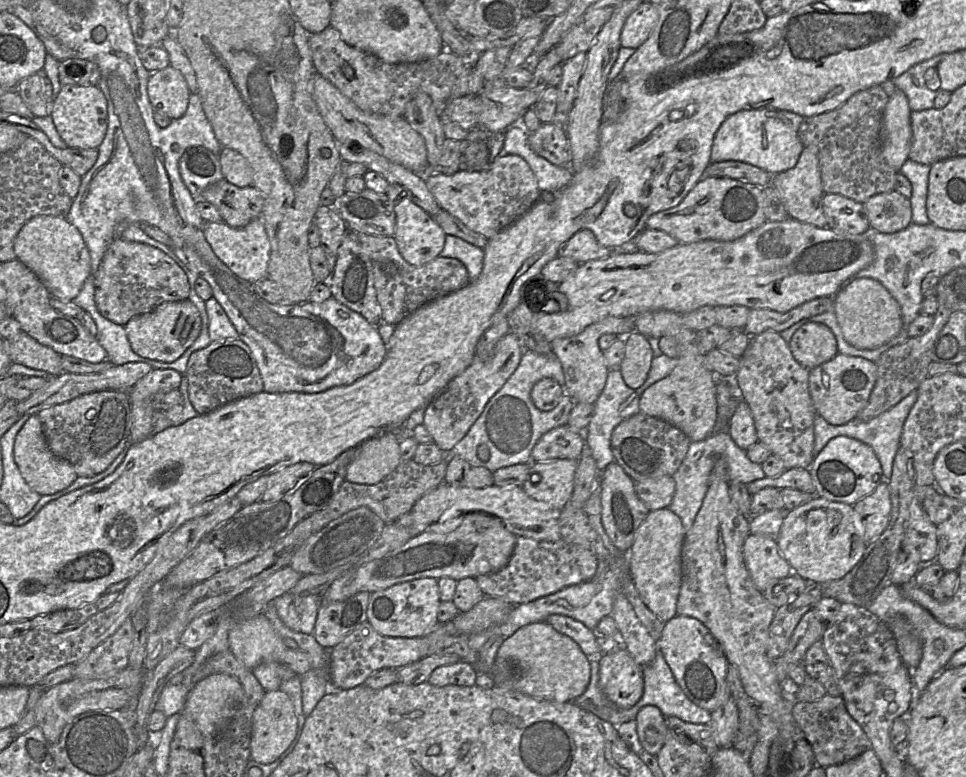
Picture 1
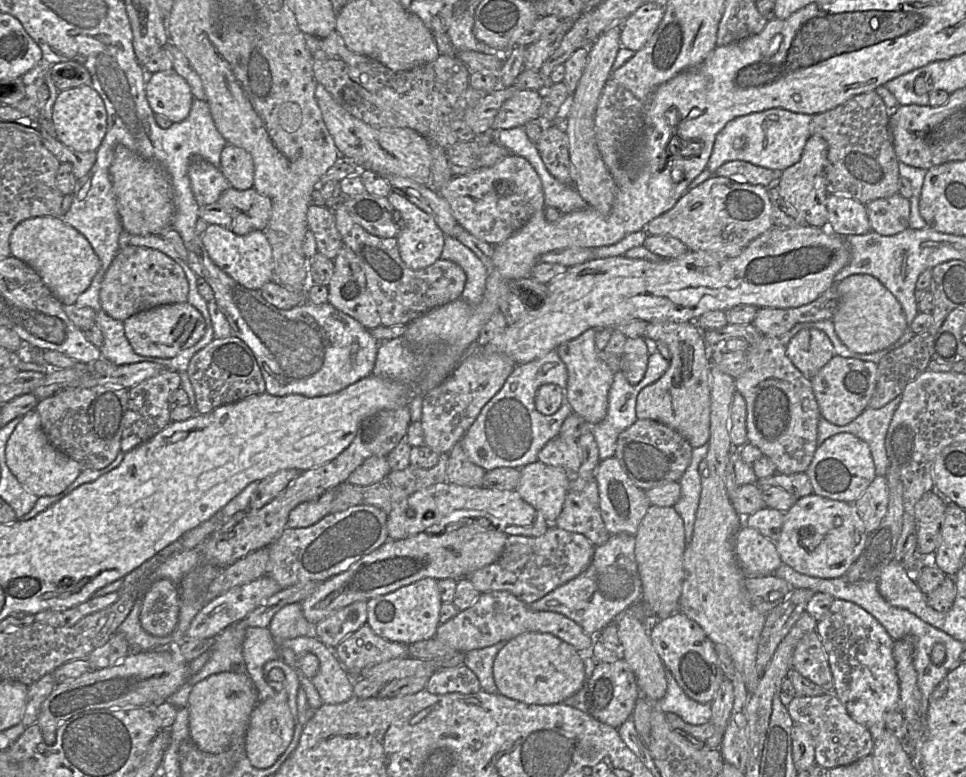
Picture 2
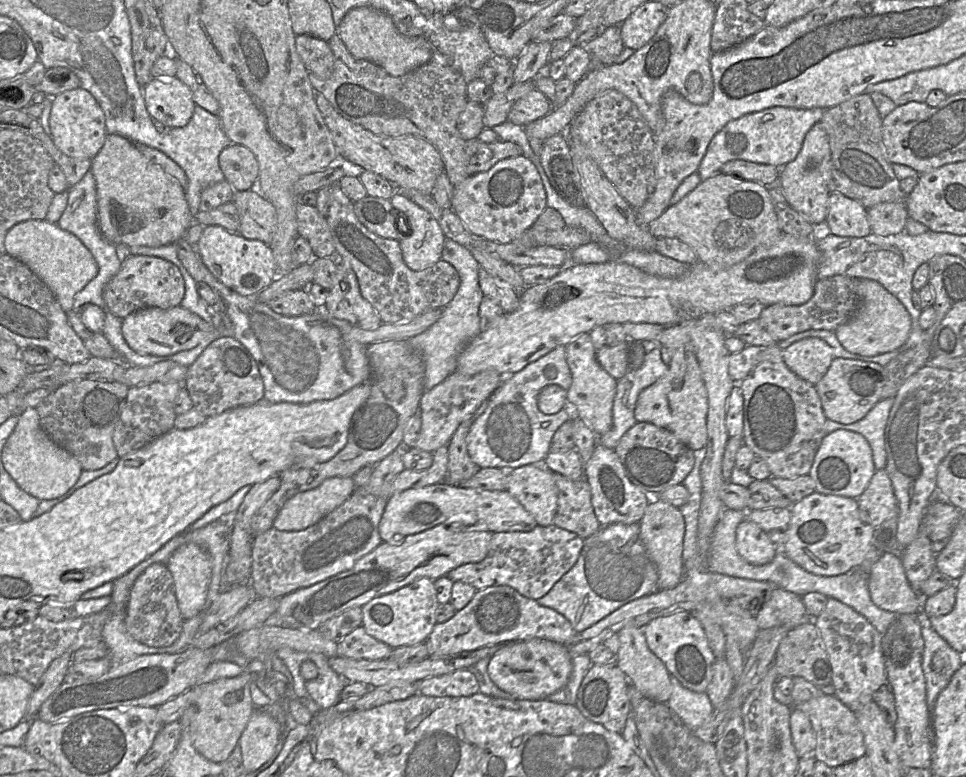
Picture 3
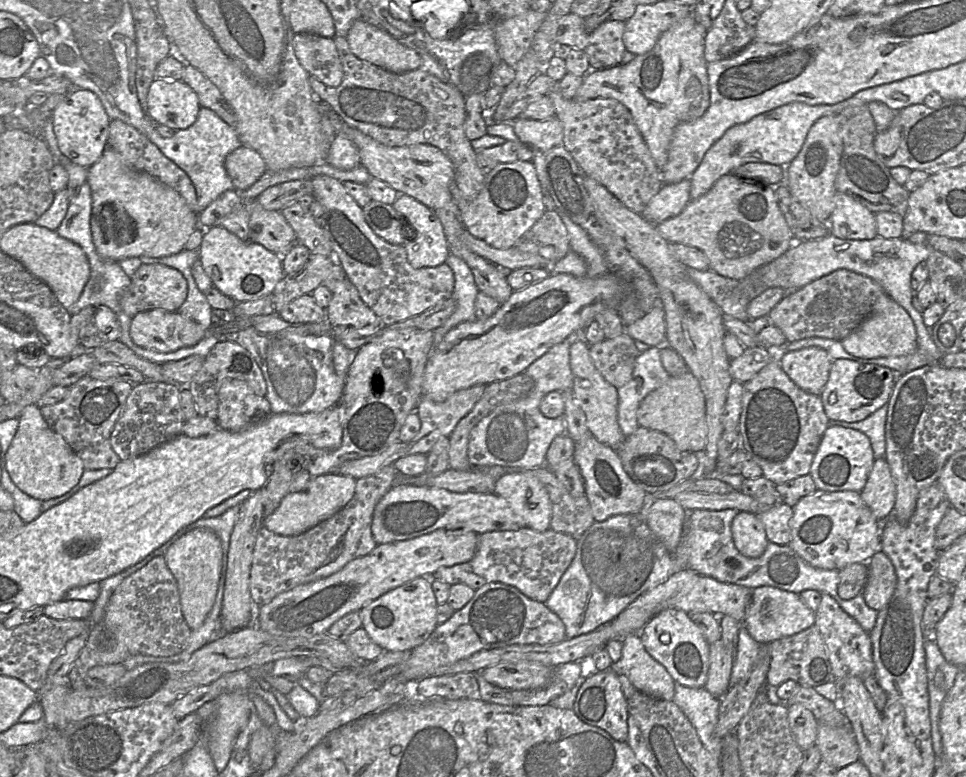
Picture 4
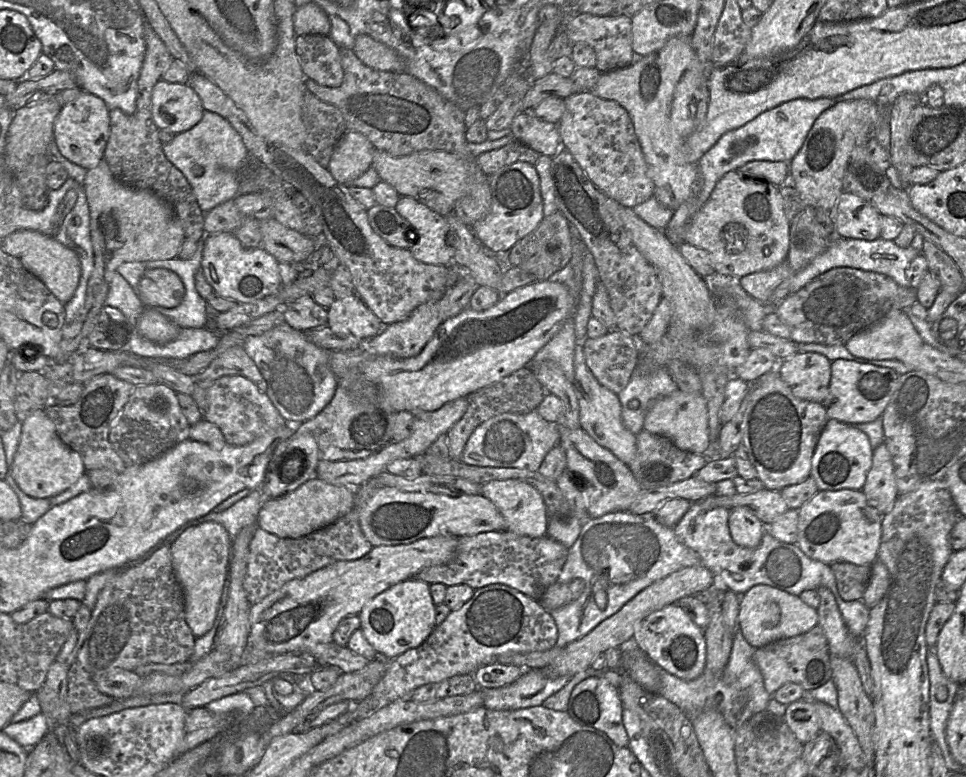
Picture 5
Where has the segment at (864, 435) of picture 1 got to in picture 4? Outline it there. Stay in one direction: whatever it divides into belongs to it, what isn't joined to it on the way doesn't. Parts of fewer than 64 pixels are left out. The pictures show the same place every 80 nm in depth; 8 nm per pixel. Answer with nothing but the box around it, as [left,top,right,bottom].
[829,404,887,458]

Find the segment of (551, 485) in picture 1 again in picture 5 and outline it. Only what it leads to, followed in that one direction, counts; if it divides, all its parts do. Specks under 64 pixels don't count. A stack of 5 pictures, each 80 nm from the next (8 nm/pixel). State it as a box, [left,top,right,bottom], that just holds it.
[481,479,548,538]

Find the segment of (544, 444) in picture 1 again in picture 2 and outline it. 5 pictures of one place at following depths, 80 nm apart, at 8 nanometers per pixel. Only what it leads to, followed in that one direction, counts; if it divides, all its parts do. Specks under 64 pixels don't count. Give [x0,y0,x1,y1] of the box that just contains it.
[538,435,581,476]

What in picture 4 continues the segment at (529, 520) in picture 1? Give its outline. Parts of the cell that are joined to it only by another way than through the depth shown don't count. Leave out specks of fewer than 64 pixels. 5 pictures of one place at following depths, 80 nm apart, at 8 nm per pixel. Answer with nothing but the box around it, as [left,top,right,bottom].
[371,485,524,544]

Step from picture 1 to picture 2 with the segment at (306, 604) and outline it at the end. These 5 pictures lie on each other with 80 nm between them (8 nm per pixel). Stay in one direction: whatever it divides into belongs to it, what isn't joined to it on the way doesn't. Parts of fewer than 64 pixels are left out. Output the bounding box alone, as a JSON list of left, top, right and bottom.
[269,603,314,640]

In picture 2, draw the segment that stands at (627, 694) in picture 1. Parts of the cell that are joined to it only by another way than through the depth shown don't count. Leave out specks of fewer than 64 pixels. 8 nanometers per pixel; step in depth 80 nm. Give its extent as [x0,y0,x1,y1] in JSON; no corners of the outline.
[586,657,639,728]

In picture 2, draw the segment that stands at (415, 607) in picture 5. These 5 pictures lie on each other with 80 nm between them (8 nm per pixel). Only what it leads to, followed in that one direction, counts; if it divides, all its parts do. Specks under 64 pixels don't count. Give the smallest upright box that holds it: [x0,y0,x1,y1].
[367,578,442,645]

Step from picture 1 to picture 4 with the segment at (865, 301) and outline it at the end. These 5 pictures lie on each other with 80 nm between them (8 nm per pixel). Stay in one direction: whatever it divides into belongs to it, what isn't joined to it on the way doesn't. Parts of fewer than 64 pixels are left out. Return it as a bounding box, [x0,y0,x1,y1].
[841,293,918,358]

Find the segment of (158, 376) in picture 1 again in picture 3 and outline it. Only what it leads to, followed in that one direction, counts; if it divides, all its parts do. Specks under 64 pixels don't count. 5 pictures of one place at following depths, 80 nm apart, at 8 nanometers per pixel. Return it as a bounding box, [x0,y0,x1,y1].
[112,382,182,458]

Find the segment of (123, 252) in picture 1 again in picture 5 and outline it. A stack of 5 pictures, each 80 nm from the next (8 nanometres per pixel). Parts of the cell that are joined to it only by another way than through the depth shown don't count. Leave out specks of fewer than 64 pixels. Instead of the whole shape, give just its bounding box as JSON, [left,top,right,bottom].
[135,268,185,308]

